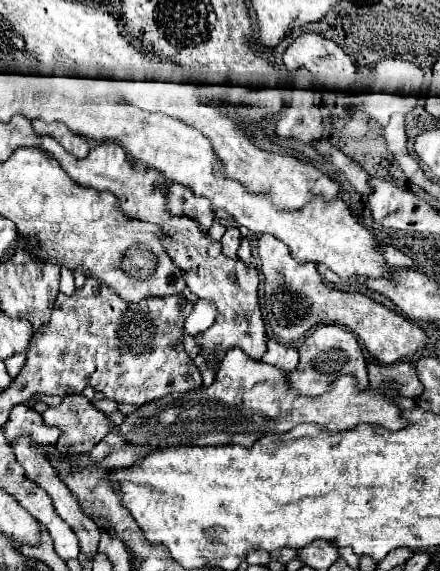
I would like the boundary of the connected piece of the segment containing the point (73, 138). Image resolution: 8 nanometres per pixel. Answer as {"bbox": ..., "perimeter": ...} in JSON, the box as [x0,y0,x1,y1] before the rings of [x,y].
{"bbox":[32,120,90,148],"perimeter":[[[32,120],[32,126],[34,126],[36,134],[48,134],[48,136],[56,138],[64,148],[90,148],[90,142],[84,136],[74,134],[64,122]]]}

